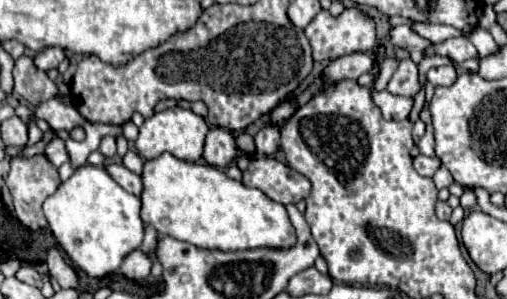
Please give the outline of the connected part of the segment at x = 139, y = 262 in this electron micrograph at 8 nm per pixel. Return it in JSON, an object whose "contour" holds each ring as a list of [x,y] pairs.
{"contour":[[[137,248],[137,250],[133,250],[133,252],[129,252],[129,254],[125,256],[125,260],[123,260],[119,272],[121,272],[125,278],[129,278],[129,280],[143,280],[143,278],[149,276],[155,258],[157,258],[155,250],[143,252],[141,248]]]}

